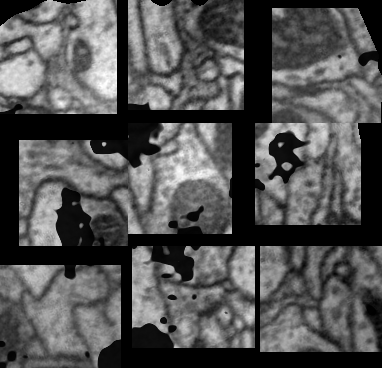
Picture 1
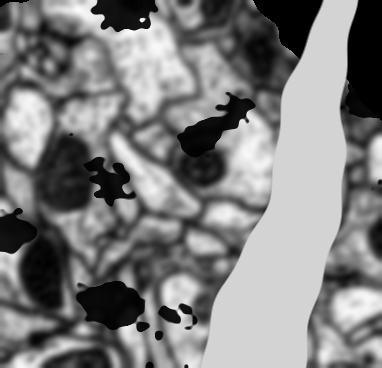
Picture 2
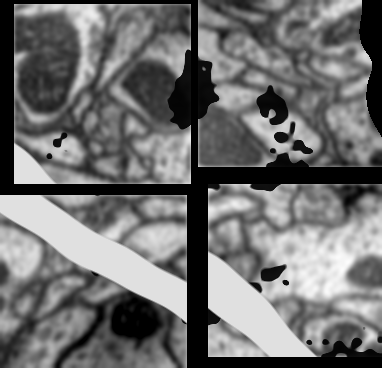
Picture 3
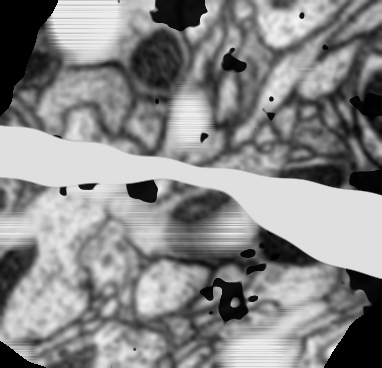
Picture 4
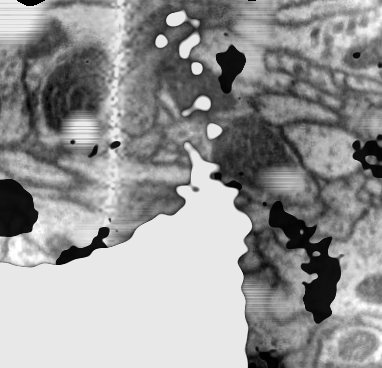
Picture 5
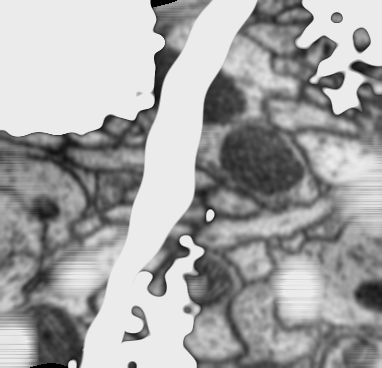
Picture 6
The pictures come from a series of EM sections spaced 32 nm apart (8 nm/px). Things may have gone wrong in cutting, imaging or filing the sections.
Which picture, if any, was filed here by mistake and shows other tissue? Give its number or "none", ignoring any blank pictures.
none

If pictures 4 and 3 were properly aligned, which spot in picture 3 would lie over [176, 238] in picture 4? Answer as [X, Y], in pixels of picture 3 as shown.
[252, 157]

